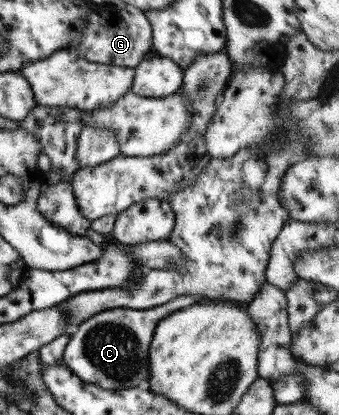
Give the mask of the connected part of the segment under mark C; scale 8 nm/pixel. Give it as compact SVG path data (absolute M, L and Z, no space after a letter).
M168 303L146 310L114 308L101 311L83 321L70 335L70 341L63 351L63 364L82 381L102 389L148 390L150 387L148 349L158 322L168 314L170 314Z

